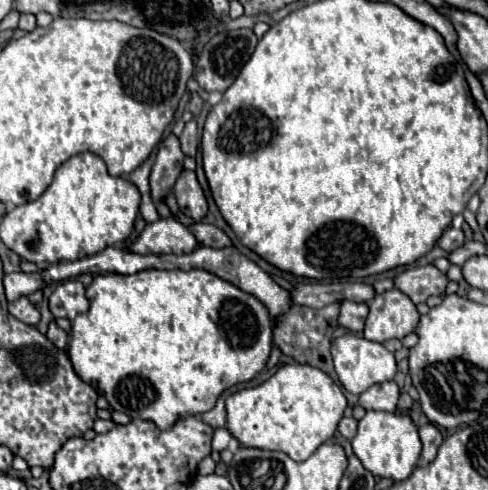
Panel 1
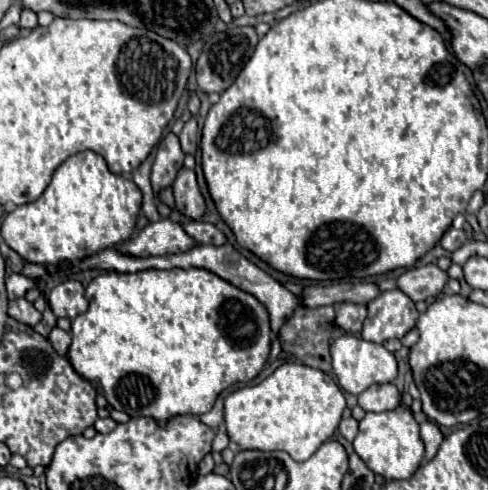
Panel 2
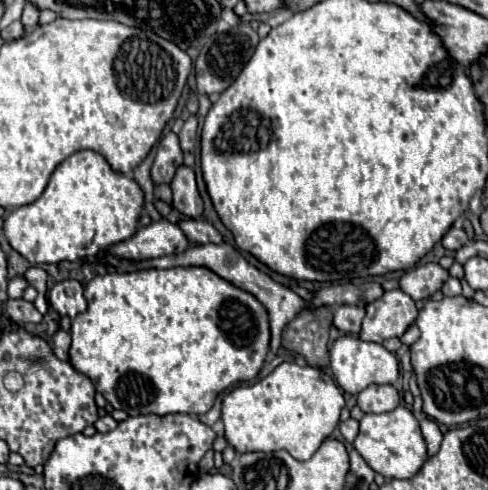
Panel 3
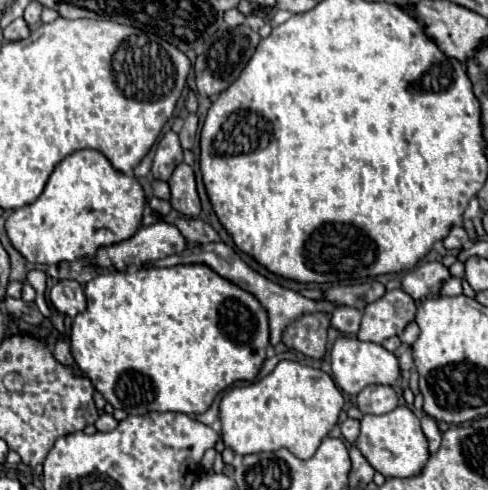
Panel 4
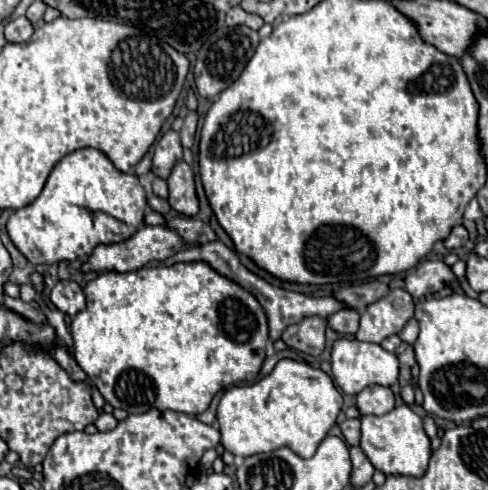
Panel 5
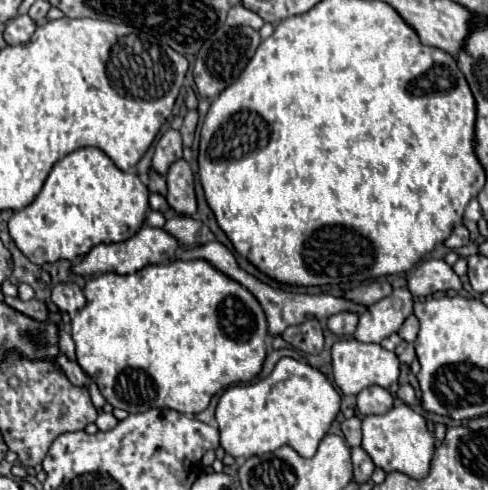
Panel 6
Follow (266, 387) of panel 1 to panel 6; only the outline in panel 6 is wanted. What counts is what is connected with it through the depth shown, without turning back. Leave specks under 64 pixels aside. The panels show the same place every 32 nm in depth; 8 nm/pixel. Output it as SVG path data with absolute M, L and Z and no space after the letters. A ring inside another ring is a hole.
M284 356L268 378L224 390L216 406L220 446L234 458L252 458L288 444L300 456L312 458L338 410L340 396L326 376L304 362Z

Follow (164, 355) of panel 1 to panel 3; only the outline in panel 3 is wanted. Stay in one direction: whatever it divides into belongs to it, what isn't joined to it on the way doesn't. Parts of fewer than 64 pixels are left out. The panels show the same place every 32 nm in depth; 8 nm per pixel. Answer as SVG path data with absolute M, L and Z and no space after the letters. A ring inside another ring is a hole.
M176 266L176 268L168 268L168 270L160 270L160 268L148 268L148 270L134 270L134 272L118 272L118 270L108 270L106 274L100 274L96 278L92 278L86 284L84 296L88 300L88 310L82 312L80 316L74 318L72 322L72 350L70 350L70 360L72 366L86 374L96 392L100 392L116 410L124 410L130 416L140 416L140 414L174 414L174 412L182 412L182 414L204 414L212 408L216 396L230 388L236 382L250 382L256 378L256 374L260 372L268 348L270 348L270 324L268 324L268 312L266 308L250 294L244 292L242 288L230 284L228 280L220 278L218 274L214 274L212 270L204 268L204 266Z

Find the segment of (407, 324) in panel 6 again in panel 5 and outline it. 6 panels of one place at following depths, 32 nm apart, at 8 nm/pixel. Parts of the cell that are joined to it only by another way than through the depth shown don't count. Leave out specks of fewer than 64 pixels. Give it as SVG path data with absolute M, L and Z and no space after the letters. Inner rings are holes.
M410 318L410 320L406 322L406 326L402 328L402 332L400 332L400 338L402 338L404 342L412 344L412 342L416 340L416 336L418 336L418 322L416 322L414 318Z

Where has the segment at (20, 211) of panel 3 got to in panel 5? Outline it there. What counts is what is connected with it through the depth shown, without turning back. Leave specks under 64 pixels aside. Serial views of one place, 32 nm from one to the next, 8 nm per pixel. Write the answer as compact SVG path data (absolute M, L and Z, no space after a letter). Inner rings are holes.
M82 148L68 156L64 156L54 170L50 172L44 190L40 196L16 210L8 218L8 234L16 248L32 262L32 264L54 264L60 260L82 260L92 254L98 244L112 244L128 240L142 224L144 224L144 208L146 208L146 192L138 182L136 174L124 174L114 168L110 158L96 148Z

